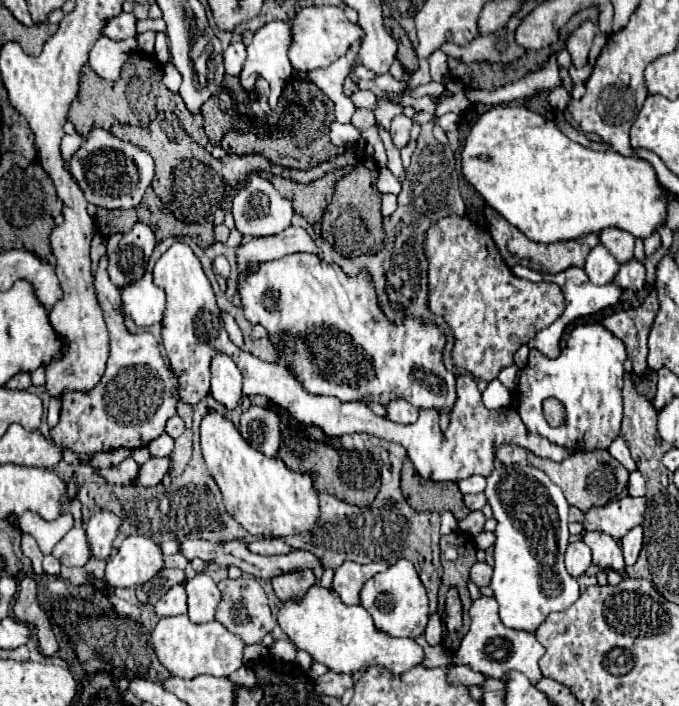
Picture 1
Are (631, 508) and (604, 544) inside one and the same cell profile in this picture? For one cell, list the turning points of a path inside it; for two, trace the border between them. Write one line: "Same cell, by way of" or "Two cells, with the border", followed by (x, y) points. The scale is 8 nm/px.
Two cells, with the border (587, 532), (599, 531), (605, 533), (606, 535), (610, 535), (610, 537), (613, 537), (615, 540), (619, 541)

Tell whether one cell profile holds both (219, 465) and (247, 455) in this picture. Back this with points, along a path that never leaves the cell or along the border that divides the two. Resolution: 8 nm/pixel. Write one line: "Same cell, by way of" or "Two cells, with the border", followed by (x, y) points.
Same cell, by way of (237, 455)

